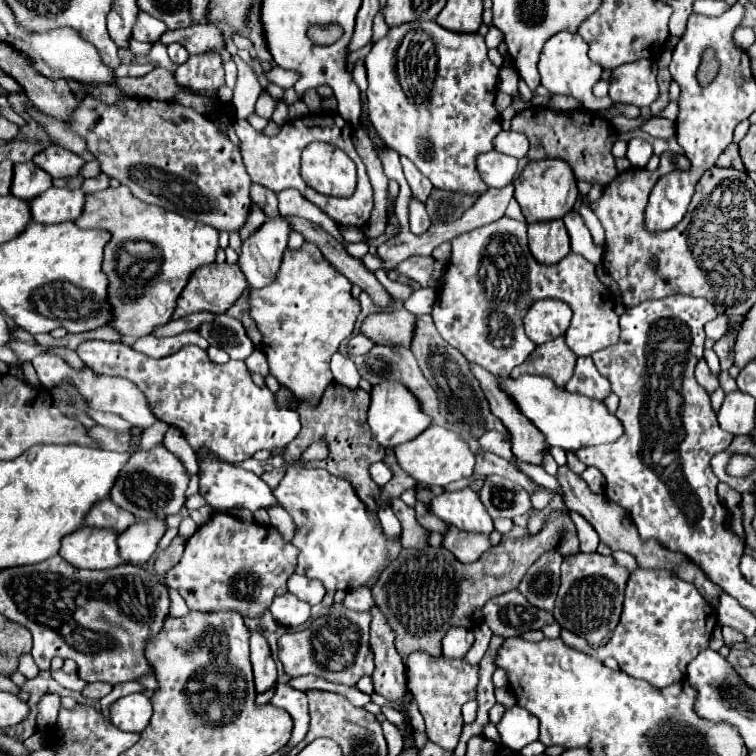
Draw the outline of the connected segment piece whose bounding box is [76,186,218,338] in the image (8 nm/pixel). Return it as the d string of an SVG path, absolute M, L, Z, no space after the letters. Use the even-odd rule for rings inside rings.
M126 186L118 188L106 188L96 194L86 196L86 206L82 216L76 220L80 228L100 228L108 230L112 234L112 240L106 246L104 252L104 264L102 270L108 274L110 280L110 304L114 310L114 322L110 324L114 330L120 334L130 334L130 336L146 336L150 334L156 326L166 324L176 308L176 300L184 286L188 284L188 278L192 272L204 264L212 264L216 258L218 250L218 230L202 224L202 222L192 222L176 212L168 212L160 206L146 204L138 200ZM138 260L138 268L128 268Z

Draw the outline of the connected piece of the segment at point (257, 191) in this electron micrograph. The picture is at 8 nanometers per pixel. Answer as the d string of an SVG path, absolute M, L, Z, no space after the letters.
M252 184L250 194L252 194L252 202L256 206L260 206L268 218L280 218L280 214L278 214L278 198L276 198L276 194L272 190L268 190L268 188L260 186L260 184Z

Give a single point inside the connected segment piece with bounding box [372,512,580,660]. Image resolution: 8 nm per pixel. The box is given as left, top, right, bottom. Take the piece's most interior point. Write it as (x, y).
(426, 591)

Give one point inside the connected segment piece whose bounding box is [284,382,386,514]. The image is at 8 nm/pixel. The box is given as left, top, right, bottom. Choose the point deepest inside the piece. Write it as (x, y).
(351, 449)

